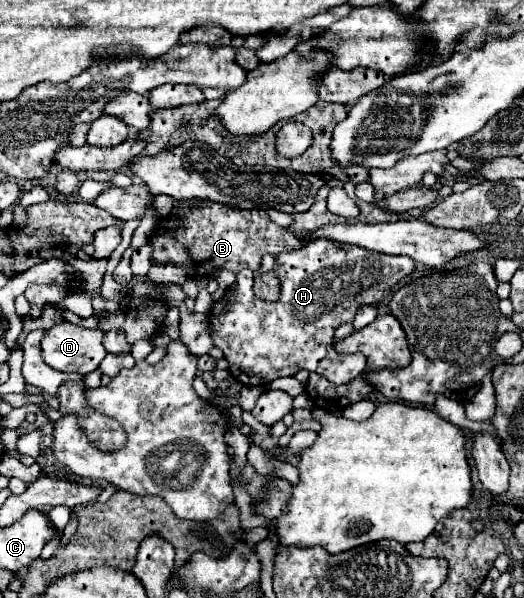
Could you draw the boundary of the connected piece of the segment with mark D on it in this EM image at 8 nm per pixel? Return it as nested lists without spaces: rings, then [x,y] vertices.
[[[72,323],[54,325],[42,337],[44,363],[64,373],[92,373],[106,357],[100,329],[84,329]]]

